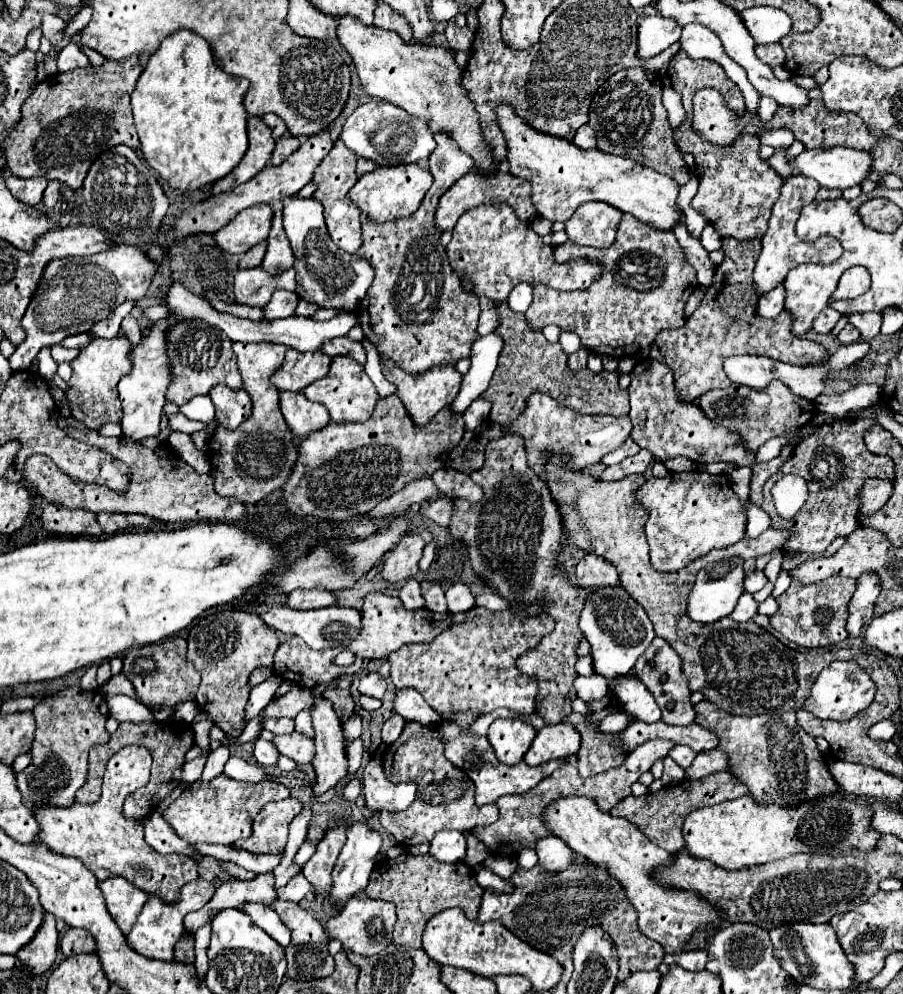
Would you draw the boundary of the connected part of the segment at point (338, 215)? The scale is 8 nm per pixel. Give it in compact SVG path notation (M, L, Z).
M336 141L332 151L324 157L324 161L316 167L314 179L312 183L316 185L314 191L314 199L318 199L324 207L324 219L326 219L326 227L328 233L332 237L332 241L342 247L346 253L356 253L362 245L362 229L360 229L360 209L348 199L348 191L354 187L356 183L356 155L352 155L352 151L348 151L344 147L344 143Z

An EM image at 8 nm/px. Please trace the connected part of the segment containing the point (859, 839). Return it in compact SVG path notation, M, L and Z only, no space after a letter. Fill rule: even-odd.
M842 793L822 795L798 807L758 805L750 795L736 801L724 801L712 807L696 809L684 823L686 849L692 857L708 859L724 869L742 869L796 853L848 855L852 849L874 851L880 833L870 825L872 809L858 805Z

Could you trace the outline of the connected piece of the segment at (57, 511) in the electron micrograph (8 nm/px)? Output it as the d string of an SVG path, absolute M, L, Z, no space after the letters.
M46 503L42 511L42 525L46 531L60 535L84 535L100 537L102 529L92 511L68 509L60 503Z

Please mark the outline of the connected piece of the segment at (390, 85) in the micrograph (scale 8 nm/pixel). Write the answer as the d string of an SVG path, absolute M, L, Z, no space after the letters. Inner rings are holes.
M350 15L338 17L336 37L350 53L360 83L368 95L380 97L392 105L400 105L410 115L428 121L432 133L450 133L452 139L460 143L460 149L472 155L476 167L484 175L492 175L498 169L490 147L482 141L478 115L462 87L462 71L456 67L454 51L446 51L436 45L408 45L394 31L384 31L374 25L368 27Z

